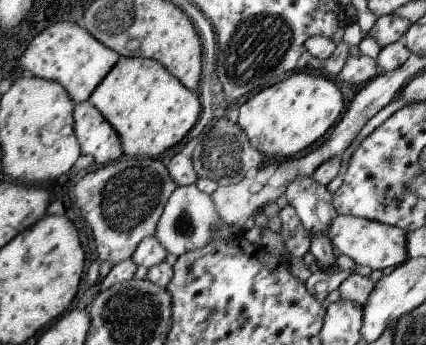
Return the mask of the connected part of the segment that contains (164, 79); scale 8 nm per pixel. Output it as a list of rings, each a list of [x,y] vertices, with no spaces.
[[[120,57],[88,102],[115,128],[124,156],[129,157],[158,159],[194,128],[202,113],[196,92],[185,88],[156,60],[139,57]]]

